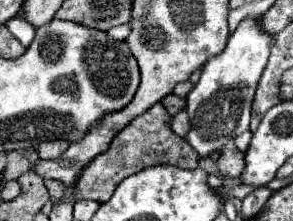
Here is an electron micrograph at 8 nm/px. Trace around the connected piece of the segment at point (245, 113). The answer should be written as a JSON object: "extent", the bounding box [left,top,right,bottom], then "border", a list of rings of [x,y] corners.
{"extent":[185,20,273,158],"border":[[[243,20],[229,36],[225,50],[203,66],[201,78],[189,92],[185,106],[191,120],[191,130],[185,140],[201,158],[223,150],[235,136],[249,128],[253,92],[257,90],[257,80],[269,60],[269,44],[273,44],[273,40],[271,36],[265,36],[265,32],[257,32],[257,20]]]}

